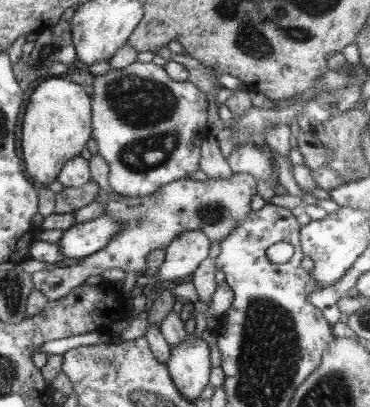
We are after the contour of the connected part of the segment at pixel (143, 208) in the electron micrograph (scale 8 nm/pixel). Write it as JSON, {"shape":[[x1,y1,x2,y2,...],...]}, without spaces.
{"shape":[[234,173,228,180,182,178,145,197,110,196,101,189,96,200,103,204,103,214,121,220,125,224,124,230,112,238,104,249,83,258,77,264,55,267,53,270,45,268,32,273,34,288,42,292,48,301,54,301,65,297,90,276,98,276,108,269,119,268,125,273,135,272,137,277,146,276,149,254,168,248,174,238,182,233,201,230,212,242,221,242,229,237,239,222,253,212,250,200,257,194,257,190,257,180,248,173]]}

